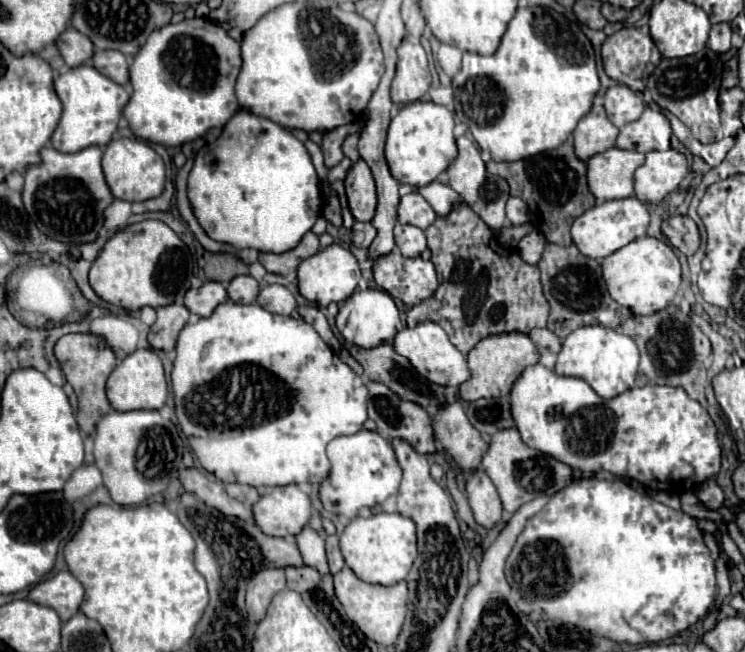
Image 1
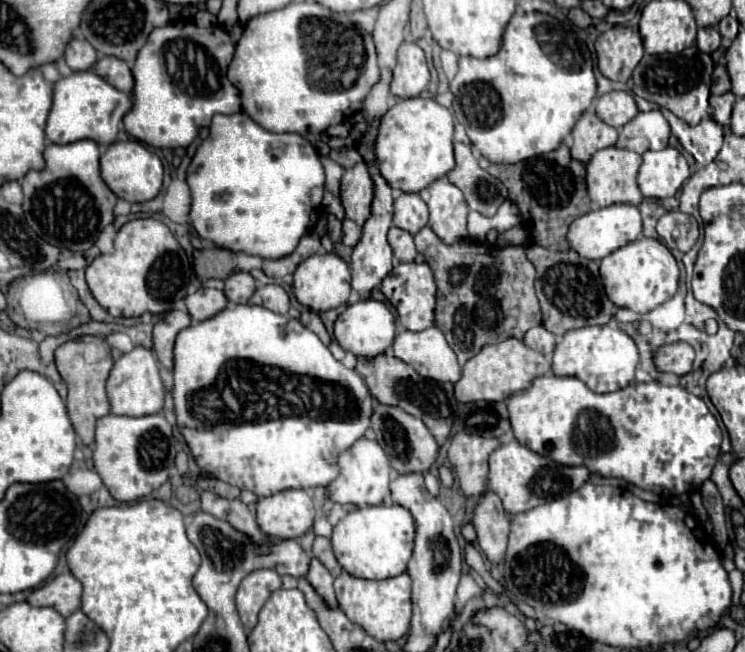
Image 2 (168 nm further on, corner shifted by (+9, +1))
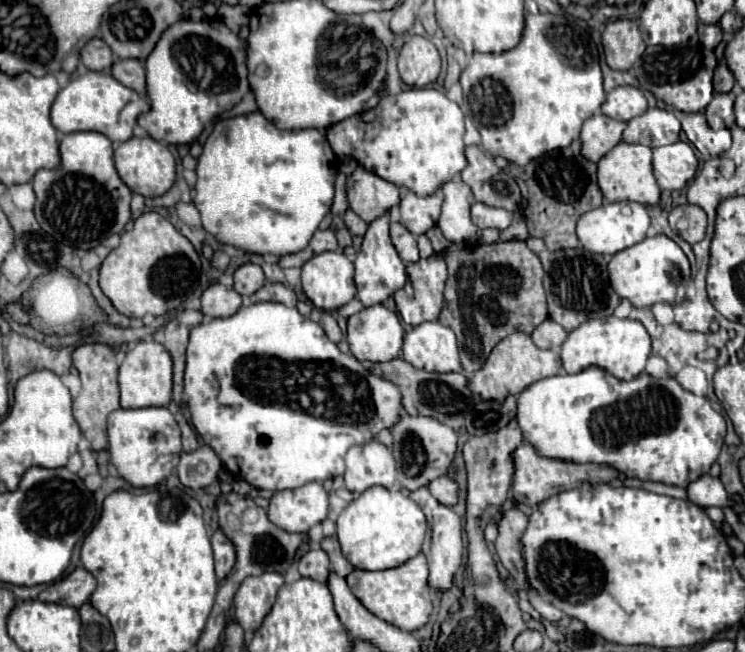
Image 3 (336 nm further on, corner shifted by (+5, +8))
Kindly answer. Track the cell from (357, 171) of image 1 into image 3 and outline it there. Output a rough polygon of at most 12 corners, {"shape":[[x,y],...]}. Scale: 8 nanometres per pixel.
{"shape":[[359,165],[349,207],[369,223],[399,203],[399,189]]}

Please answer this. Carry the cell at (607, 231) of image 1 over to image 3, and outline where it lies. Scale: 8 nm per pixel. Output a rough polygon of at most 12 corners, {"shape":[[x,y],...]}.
{"shape":[[603,203],[583,213],[577,237],[613,255],[645,239],[647,207]]}

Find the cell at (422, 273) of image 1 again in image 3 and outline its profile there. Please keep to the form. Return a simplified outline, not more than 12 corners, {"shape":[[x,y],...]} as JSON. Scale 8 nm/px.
{"shape":[[439,255],[407,265],[395,291],[407,325],[437,321],[447,279]]}

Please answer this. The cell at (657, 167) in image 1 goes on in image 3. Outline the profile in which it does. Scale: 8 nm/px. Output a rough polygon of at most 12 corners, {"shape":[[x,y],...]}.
{"shape":[[689,143],[653,149],[661,189],[683,189],[697,171]]}

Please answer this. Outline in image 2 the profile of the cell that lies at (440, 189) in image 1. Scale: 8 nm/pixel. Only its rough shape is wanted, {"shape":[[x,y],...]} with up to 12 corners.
{"shape":[[447,178],[429,188],[429,228],[445,242],[469,240],[469,206]]}

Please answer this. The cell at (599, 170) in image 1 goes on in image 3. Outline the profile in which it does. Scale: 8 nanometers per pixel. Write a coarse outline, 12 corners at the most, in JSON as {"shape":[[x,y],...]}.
{"shape":[[621,141],[601,157],[607,201],[655,205],[651,149]]}

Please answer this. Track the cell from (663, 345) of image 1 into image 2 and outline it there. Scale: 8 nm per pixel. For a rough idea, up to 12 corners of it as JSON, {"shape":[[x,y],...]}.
{"shape":[[677,342],[657,352],[661,372],[683,376],[691,370],[695,352]]}

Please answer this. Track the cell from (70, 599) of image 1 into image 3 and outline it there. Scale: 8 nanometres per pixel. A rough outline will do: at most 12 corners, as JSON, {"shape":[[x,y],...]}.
{"shape":[[83,567],[47,585],[39,601],[79,609],[89,601],[95,577]]}

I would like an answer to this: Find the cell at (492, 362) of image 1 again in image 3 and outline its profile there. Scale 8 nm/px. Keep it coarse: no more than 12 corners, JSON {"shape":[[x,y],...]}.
{"shape":[[527,333],[495,345],[467,387],[503,401],[557,375],[561,359]]}

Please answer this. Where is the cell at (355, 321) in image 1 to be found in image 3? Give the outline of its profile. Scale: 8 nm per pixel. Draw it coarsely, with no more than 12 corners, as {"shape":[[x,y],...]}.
{"shape":[[371,305],[347,319],[359,361],[391,361],[403,345],[395,311]]}

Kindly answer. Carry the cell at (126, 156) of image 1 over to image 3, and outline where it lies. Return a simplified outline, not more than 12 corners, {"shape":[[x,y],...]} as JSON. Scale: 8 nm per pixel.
{"shape":[[131,137],[115,149],[123,183],[143,197],[175,181],[167,143]]}

